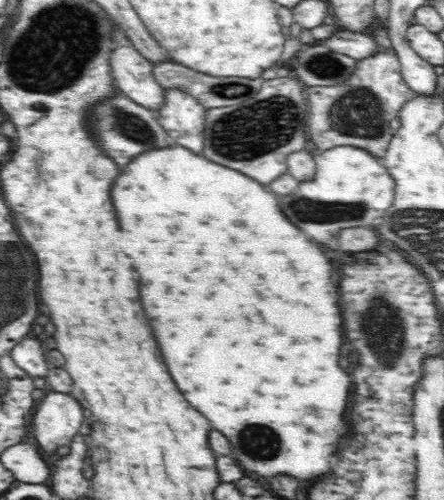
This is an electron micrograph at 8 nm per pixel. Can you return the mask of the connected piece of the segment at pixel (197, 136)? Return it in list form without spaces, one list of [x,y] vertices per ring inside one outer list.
[[[180,89],[165,90],[165,103],[157,109],[156,118],[169,133],[171,141],[202,155],[204,150],[204,121],[206,107],[196,97]]]

